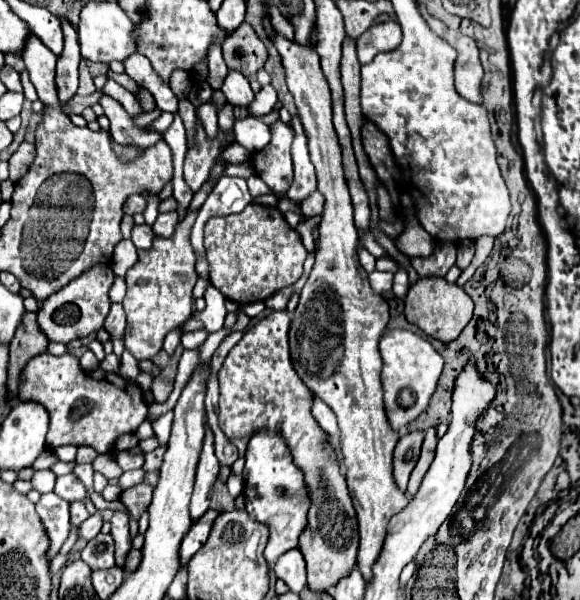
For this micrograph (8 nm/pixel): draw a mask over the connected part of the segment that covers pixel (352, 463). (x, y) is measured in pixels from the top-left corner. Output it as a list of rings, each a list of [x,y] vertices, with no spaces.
[[[264,21],[264,27],[274,41],[278,53],[282,55],[282,63],[286,69],[286,83],[290,93],[294,95],[298,117],[304,125],[306,137],[308,137],[308,151],[312,165],[316,167],[318,177],[318,191],[326,197],[324,213],[320,221],[320,239],[316,249],[316,261],[314,269],[308,277],[308,283],[304,285],[300,293],[300,303],[292,313],[292,327],[290,327],[290,351],[292,351],[292,363],[296,367],[296,373],[300,379],[314,391],[316,397],[320,397],[338,417],[340,425],[340,441],[342,441],[342,455],[344,455],[344,467],[346,467],[346,481],[348,489],[354,501],[354,509],[358,515],[358,527],[360,527],[360,547],[358,547],[358,563],[360,571],[366,581],[372,577],[372,565],[384,545],[386,537],[386,525],[396,515],[396,511],[402,511],[408,503],[408,497],[396,487],[392,479],[392,451],[396,447],[398,435],[390,429],[384,403],[382,403],[382,385],[380,385],[380,371],[382,371],[382,357],[378,351],[378,341],[388,325],[390,313],[388,303],[382,299],[382,295],[376,295],[368,285],[368,273],[362,269],[358,261],[358,229],[354,227],[354,205],[350,201],[348,183],[344,179],[342,169],[342,149],[338,143],[338,135],[332,125],[332,97],[328,81],[320,67],[320,57],[314,49],[302,47],[298,43],[292,43],[284,39],[282,35],[274,33],[270,27],[270,21]]]

